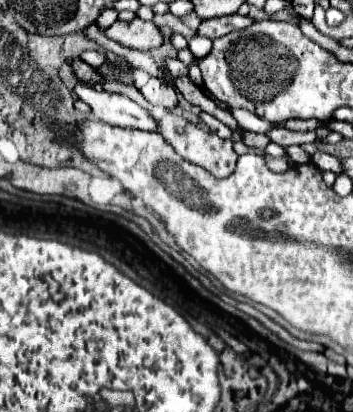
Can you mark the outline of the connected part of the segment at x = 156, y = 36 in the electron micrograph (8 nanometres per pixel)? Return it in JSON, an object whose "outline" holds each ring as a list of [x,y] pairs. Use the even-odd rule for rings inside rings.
{"outline":[[[142,19],[116,21],[106,29],[106,35],[116,43],[138,51],[152,51],[160,47],[164,41],[160,27],[152,21],[142,21]]]}

